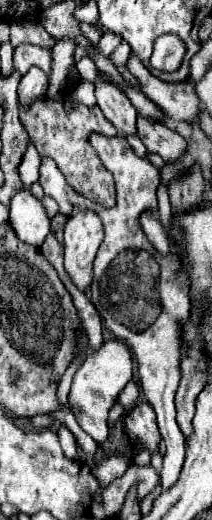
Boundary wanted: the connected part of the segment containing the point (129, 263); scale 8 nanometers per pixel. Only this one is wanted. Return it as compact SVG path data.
M94 132L90 136L90 144L102 158L106 170L112 172L116 180L114 208L108 210L76 192L64 180L64 174L58 170L52 158L42 158L38 182L42 184L44 194L58 202L62 214L74 216L76 212L88 208L102 218L106 236L94 260L94 282L90 286L90 298L104 324L136 354L140 386L156 410L158 428L166 444L164 466L160 472L162 488L166 490L178 480L186 452L186 438L176 424L174 394L180 382L180 324L190 316L188 282L180 270L178 256L158 254L138 224L138 218L144 210L156 210L156 190L160 184L158 168L152 166L148 158L138 158L124 138L108 138Z

